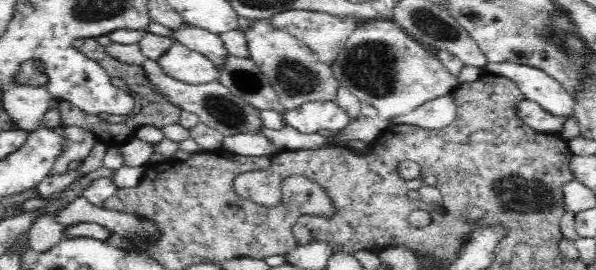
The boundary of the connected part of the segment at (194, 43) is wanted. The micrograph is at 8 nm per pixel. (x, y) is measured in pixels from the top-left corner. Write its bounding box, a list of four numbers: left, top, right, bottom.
[173,22,229,81]

